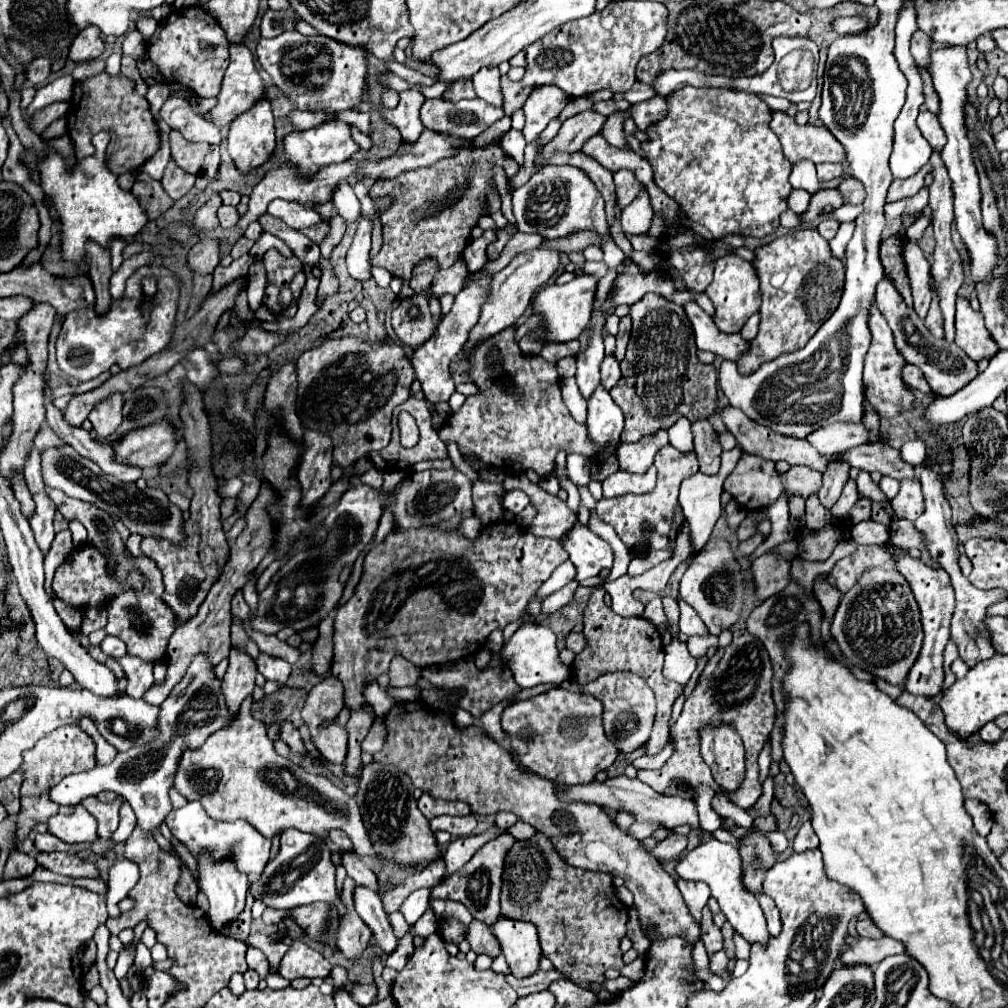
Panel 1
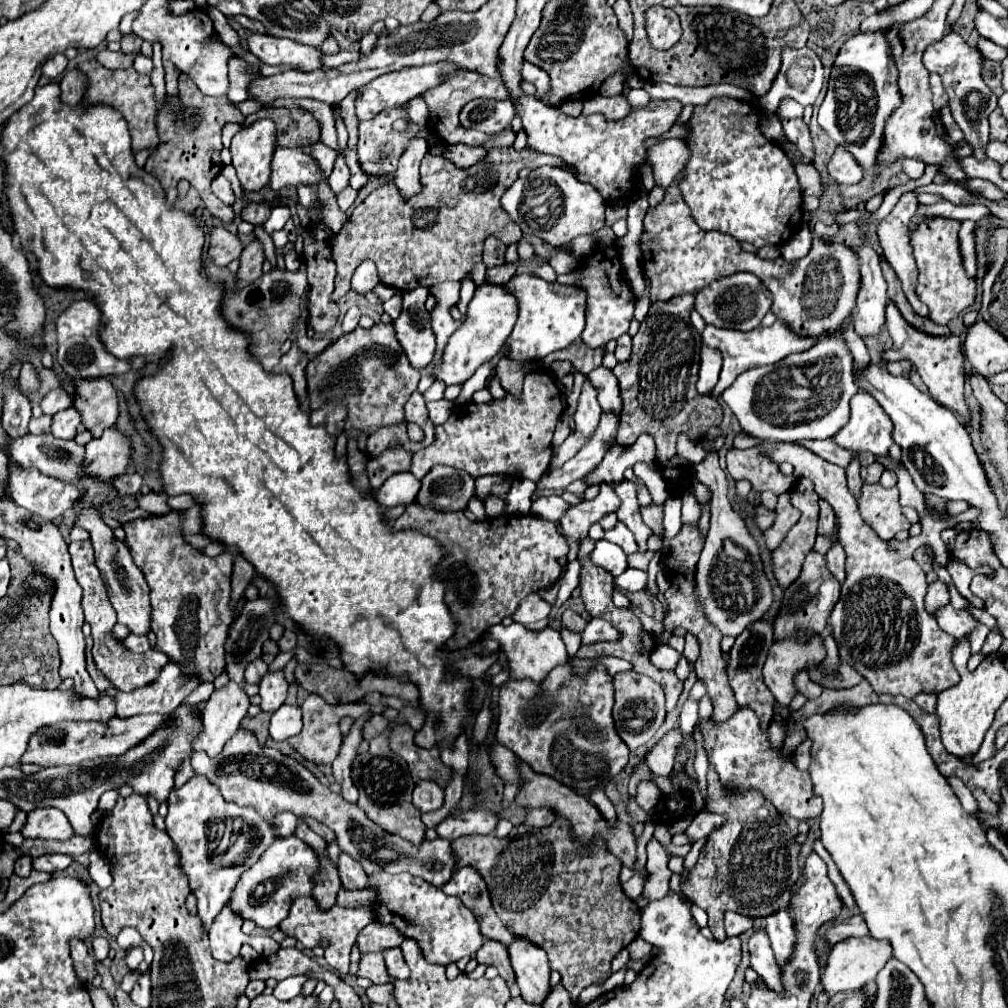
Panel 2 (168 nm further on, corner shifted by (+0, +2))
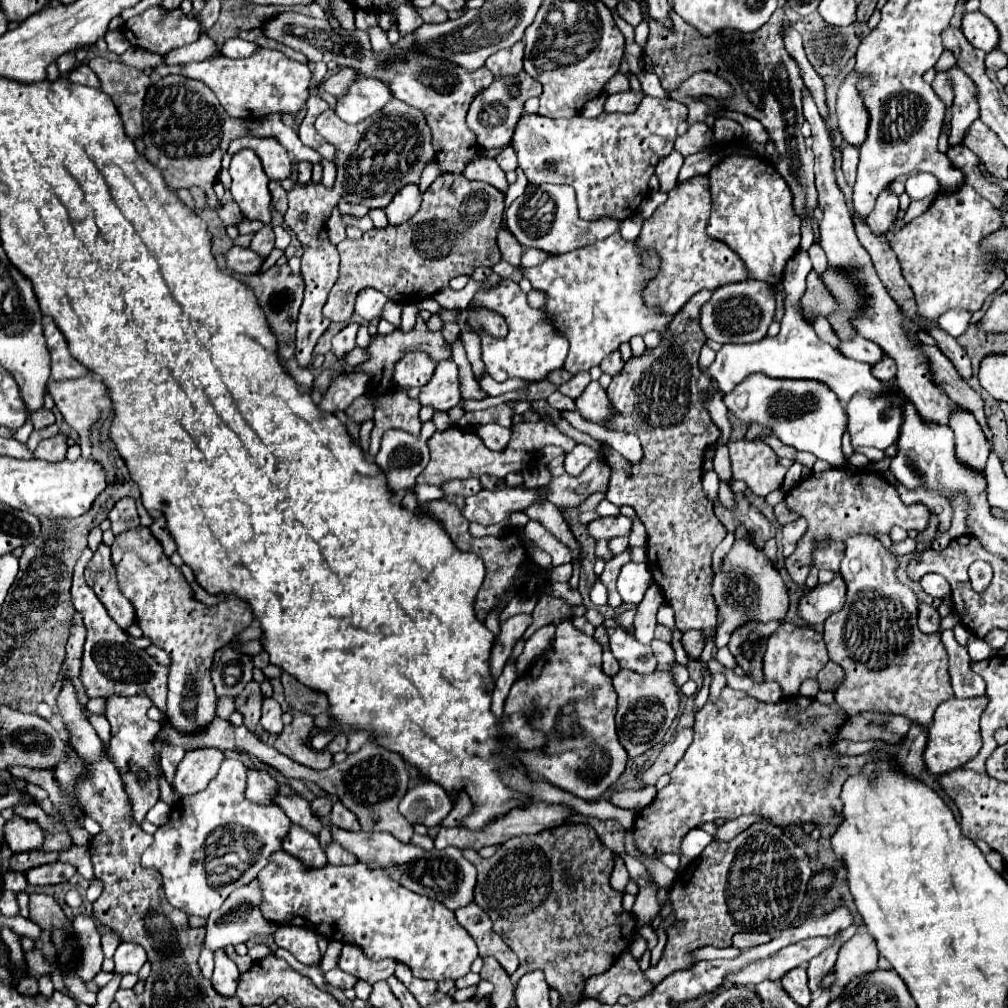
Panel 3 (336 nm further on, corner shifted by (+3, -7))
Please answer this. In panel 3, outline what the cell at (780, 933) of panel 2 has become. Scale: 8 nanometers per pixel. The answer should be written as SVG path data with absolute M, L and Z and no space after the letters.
M794 967L794 969L786 971L786 973L782 975L780 981L782 981L784 989L790 993L790 997L792 997L798 1005L806 1007L806 1005L810 1003L810 991L808 991L806 969L802 969L802 967Z

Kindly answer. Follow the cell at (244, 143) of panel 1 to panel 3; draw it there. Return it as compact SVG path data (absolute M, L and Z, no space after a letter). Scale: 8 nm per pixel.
M240 149L232 155L230 163L232 197L248 219L270 223L270 191L268 179L258 155L252 149Z

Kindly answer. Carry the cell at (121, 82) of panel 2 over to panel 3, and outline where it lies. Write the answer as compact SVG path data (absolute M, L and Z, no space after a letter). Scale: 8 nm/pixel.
M102 57L90 59L88 67L98 75L102 83L100 89L112 97L120 111L126 135L132 141L142 139L142 107L152 79L144 71Z

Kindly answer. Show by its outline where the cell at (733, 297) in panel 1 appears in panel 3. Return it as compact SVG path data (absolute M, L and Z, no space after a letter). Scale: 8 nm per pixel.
M748 279L748 281L740 281L740 283L732 283L716 289L712 293L712 299L706 301L700 309L700 327L708 339L718 343L754 343L766 337L768 325L774 321L774 311L776 311L776 299L774 299L772 287L766 281Z

